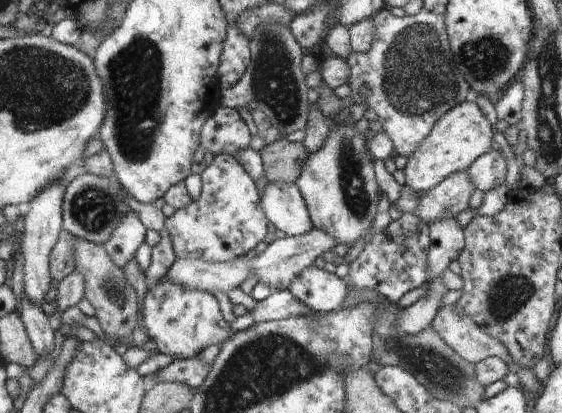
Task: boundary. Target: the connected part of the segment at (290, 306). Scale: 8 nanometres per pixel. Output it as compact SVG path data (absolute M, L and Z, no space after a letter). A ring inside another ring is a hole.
M289 290L273 291L266 299L257 302L248 313L256 323L282 320L291 316L307 315L309 307L295 299Z

